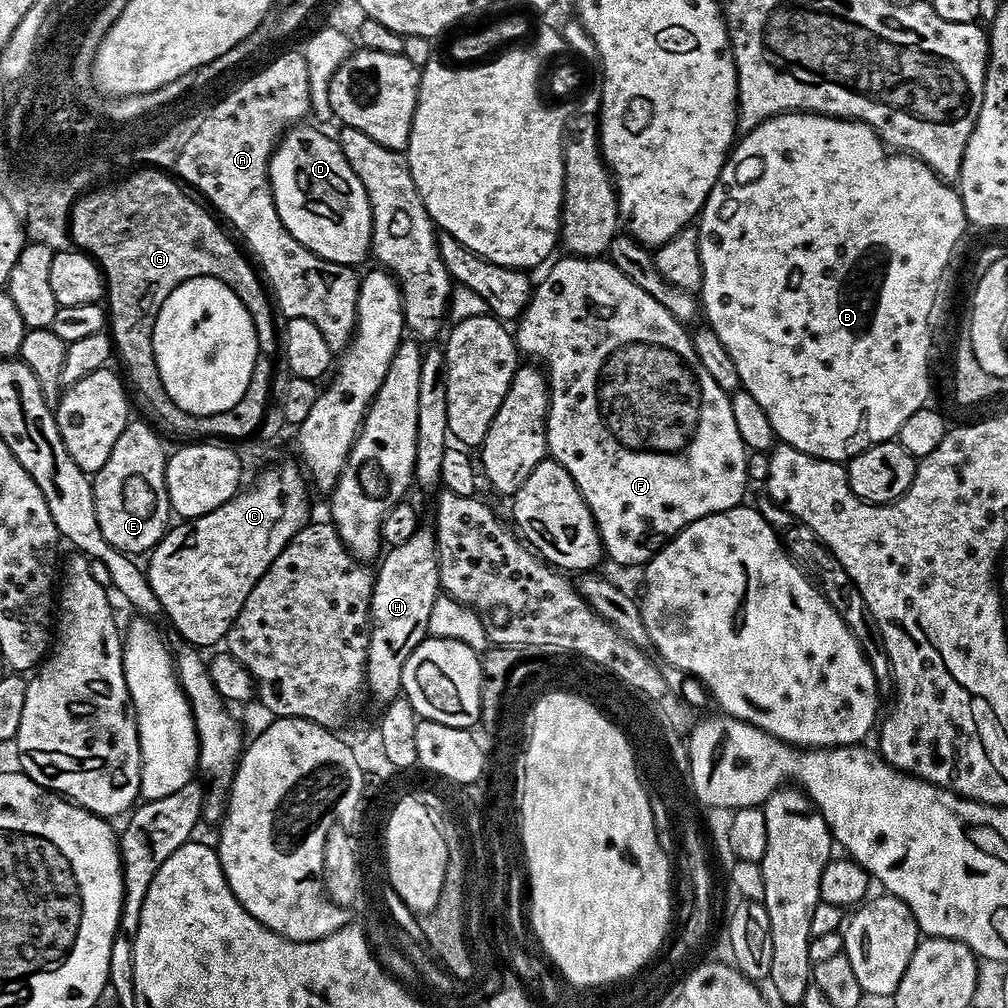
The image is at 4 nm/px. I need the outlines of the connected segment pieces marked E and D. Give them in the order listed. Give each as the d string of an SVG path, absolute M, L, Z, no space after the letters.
M133 419L122 430L122 434L118 434L118 442L114 442L114 450L110 450L106 466L95 472L92 480L98 526L102 526L102 534L110 546L129 554L151 553L170 527L165 441L151 423L140 420Z
M293 126L279 139L279 144L268 159L268 181L272 187L274 206L278 210L278 218L302 246L306 246L314 254L326 258L335 264L360 266L370 256L372 246L372 211L366 198L366 190L362 182L358 182L358 174L350 170L350 162L346 162L346 154L342 154L339 143L327 136L319 127L304 128Z

